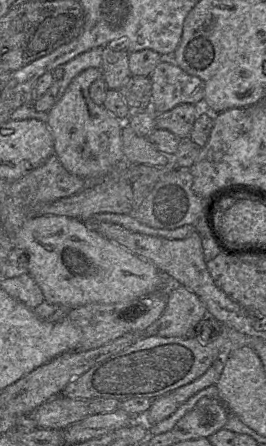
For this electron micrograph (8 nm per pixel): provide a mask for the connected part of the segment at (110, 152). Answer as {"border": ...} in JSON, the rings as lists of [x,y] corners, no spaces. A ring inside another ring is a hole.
{"border":[[[94,67],[79,73],[48,112],[56,156],[68,172],[82,178],[106,177],[124,162],[123,121],[95,104],[89,95],[91,84],[100,77],[101,70]]]}

